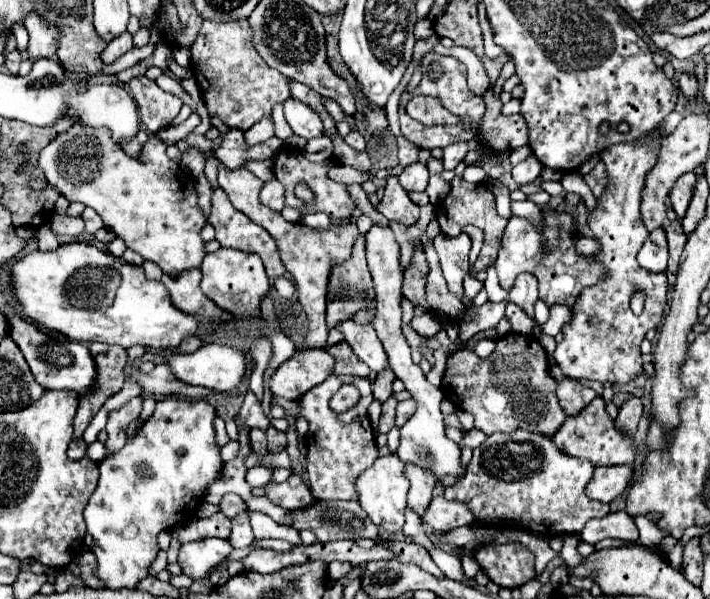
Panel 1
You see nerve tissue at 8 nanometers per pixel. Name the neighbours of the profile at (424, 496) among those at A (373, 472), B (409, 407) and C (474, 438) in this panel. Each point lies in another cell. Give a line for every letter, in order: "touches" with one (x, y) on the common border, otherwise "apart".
A: touches (408, 482)
B: apart
C: apart

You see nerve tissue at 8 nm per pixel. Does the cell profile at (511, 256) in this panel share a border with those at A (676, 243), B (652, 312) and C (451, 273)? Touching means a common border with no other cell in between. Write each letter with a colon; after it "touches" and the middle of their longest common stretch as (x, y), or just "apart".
A: apart
B: touches (593, 284)
C: apart

